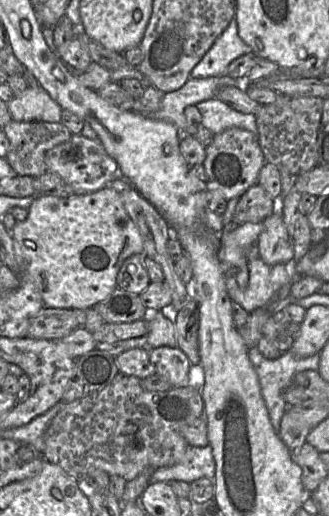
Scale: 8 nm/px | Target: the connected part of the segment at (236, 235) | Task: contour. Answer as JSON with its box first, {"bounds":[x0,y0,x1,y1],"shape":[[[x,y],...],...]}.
{"bounds":[218,222,262,287],"shape":[[[247,222],[228,232],[220,241],[218,257],[221,263],[234,269],[239,287],[248,285],[249,269],[247,251],[254,245],[262,231],[262,222]]]}

